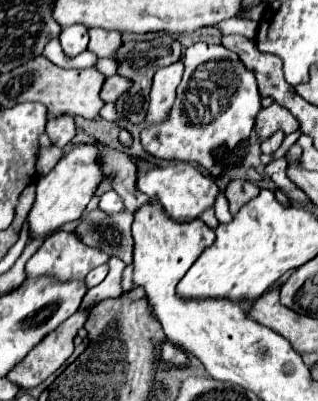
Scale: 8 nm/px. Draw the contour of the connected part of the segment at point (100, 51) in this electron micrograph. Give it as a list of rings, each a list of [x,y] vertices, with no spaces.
[[[88,29],[90,43],[88,51],[92,51],[96,57],[112,57],[112,51],[120,45],[120,33],[108,31],[108,29]]]

